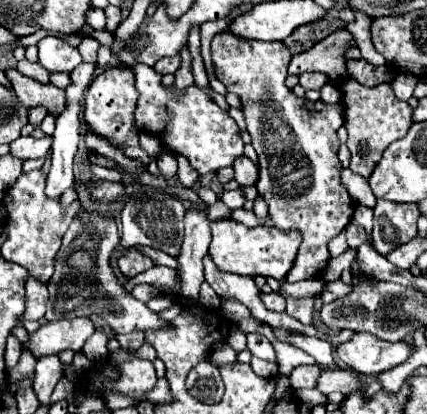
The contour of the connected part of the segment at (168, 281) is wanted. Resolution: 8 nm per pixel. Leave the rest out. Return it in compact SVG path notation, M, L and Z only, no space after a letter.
M153 267L145 273L139 273L137 277L133 277L125 285L127 292L131 292L132 288L141 283L149 283L149 285L155 285L159 291L163 293L171 293L171 291L177 291L177 271L175 269L169 269L169 267Z

